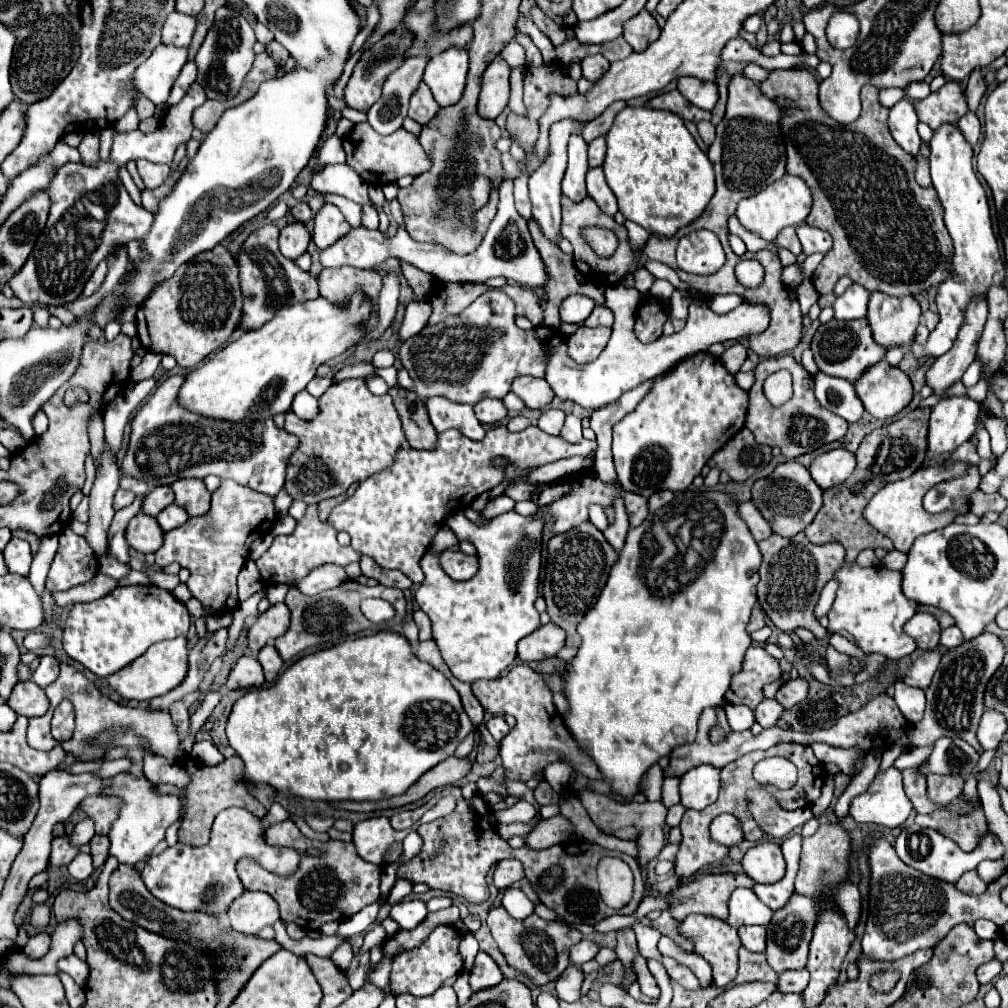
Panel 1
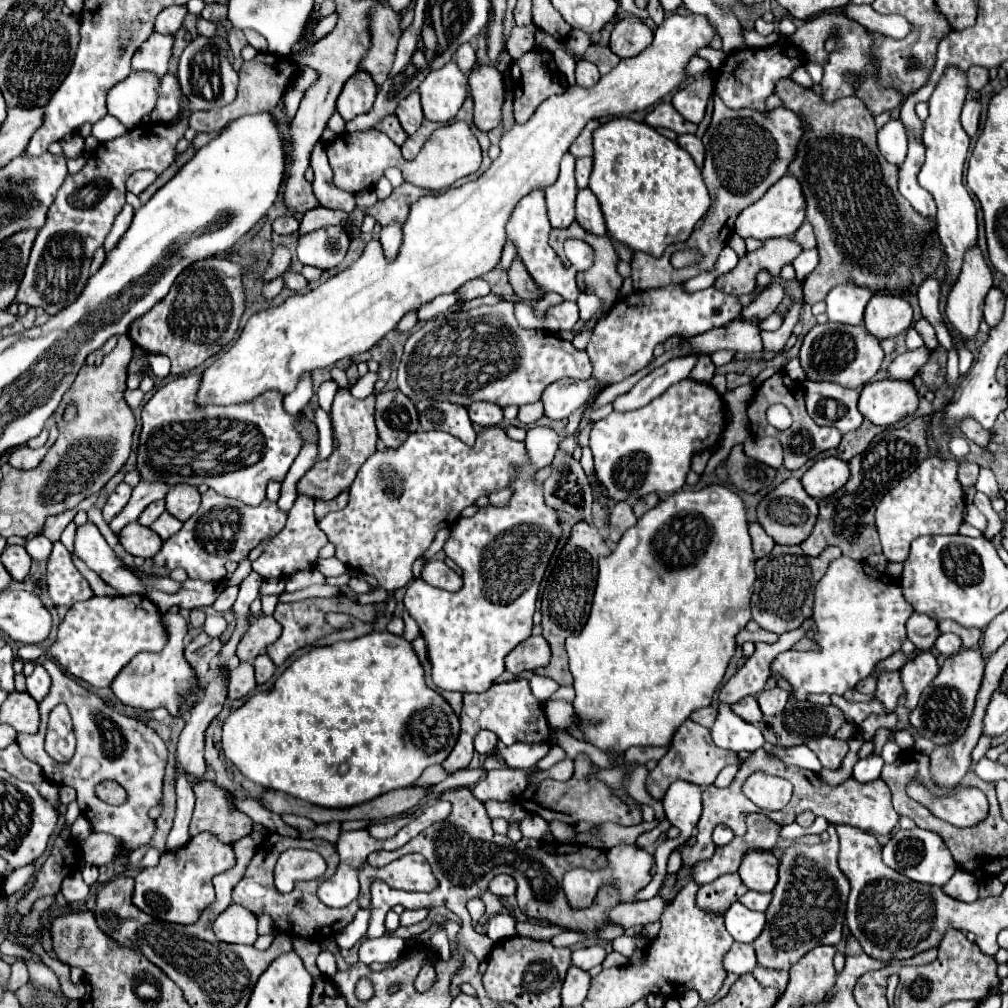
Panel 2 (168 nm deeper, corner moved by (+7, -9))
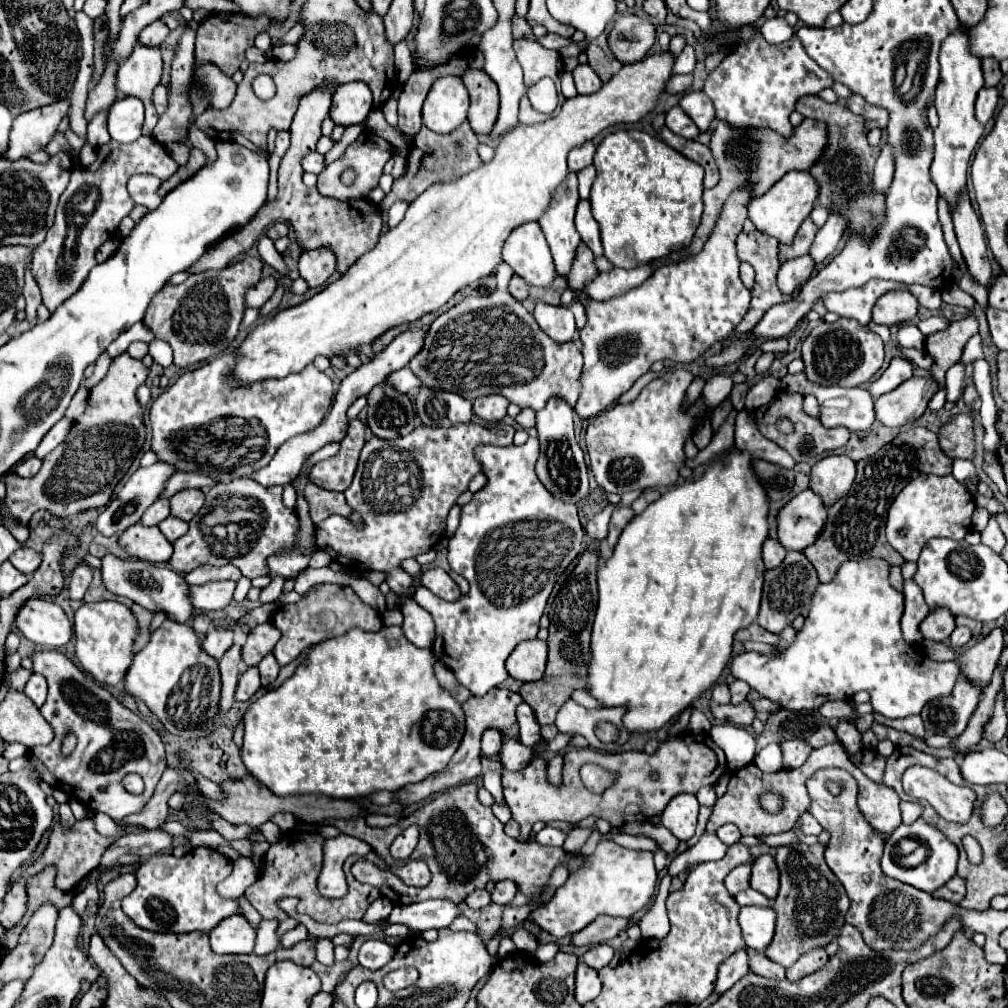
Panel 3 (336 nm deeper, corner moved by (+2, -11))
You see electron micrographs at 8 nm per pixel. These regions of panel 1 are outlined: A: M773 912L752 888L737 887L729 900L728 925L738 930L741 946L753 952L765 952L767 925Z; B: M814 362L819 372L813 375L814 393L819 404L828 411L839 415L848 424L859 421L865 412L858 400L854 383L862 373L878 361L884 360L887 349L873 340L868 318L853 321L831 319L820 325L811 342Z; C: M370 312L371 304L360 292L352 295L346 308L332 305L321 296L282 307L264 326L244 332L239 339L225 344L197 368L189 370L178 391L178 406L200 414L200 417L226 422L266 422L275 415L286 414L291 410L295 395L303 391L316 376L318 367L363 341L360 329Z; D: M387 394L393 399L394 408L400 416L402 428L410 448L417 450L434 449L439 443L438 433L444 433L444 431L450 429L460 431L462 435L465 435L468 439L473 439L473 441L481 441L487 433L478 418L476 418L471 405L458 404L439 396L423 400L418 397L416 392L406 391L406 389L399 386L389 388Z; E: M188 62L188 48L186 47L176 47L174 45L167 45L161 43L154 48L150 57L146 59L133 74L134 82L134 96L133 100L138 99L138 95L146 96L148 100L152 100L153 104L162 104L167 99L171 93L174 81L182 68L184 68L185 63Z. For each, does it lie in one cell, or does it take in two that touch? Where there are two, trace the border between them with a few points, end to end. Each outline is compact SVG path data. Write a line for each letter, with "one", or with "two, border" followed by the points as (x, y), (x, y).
A: two, border (766, 926), (760, 924), (742, 925), (737, 929)
B: two, border (819, 372), (844, 378), (853, 384)
C: one
D: two, border (425, 400), (425, 409), (429, 421), (437, 433)
E: one

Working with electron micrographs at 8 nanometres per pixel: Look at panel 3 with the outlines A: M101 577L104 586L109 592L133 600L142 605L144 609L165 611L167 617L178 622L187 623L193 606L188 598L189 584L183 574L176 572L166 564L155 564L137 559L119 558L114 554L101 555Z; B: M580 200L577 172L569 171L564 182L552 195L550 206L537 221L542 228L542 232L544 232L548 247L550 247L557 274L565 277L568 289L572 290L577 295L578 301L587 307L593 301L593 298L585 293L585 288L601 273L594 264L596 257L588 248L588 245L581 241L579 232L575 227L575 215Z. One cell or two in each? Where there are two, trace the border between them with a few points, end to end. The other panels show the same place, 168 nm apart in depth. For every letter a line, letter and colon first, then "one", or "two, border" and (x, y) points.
A: one
B: two, border (581, 241), (575, 247), (573, 259), (565, 276)

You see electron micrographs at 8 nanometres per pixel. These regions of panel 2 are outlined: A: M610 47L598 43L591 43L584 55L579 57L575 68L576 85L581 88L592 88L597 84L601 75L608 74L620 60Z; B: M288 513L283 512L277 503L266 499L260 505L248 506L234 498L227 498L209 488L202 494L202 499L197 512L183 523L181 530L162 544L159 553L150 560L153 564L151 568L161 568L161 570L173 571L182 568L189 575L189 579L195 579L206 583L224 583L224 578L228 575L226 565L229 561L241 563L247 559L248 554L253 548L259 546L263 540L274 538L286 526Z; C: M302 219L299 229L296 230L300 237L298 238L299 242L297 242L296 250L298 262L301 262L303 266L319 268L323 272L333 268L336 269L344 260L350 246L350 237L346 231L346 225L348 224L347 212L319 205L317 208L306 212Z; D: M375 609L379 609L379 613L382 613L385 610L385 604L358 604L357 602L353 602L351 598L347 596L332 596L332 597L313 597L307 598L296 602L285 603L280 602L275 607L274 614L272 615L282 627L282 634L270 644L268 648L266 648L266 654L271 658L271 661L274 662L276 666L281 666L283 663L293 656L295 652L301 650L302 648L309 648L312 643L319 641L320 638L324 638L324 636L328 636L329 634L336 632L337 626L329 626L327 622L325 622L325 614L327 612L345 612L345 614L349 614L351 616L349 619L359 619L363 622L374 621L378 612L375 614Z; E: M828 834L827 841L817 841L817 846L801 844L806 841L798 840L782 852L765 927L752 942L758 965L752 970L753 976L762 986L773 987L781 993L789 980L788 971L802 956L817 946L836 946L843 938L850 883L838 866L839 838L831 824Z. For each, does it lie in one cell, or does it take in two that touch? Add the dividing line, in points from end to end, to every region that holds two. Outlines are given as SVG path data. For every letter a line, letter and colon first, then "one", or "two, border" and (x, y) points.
A: two, border (580, 57), (590, 61), (601, 74)
B: one
C: two, border (345, 227), (333, 224), (326, 225), (309, 233), (304, 233), (300, 237)
D: one
E: two, border (758, 966), (785, 969), (787, 971)

